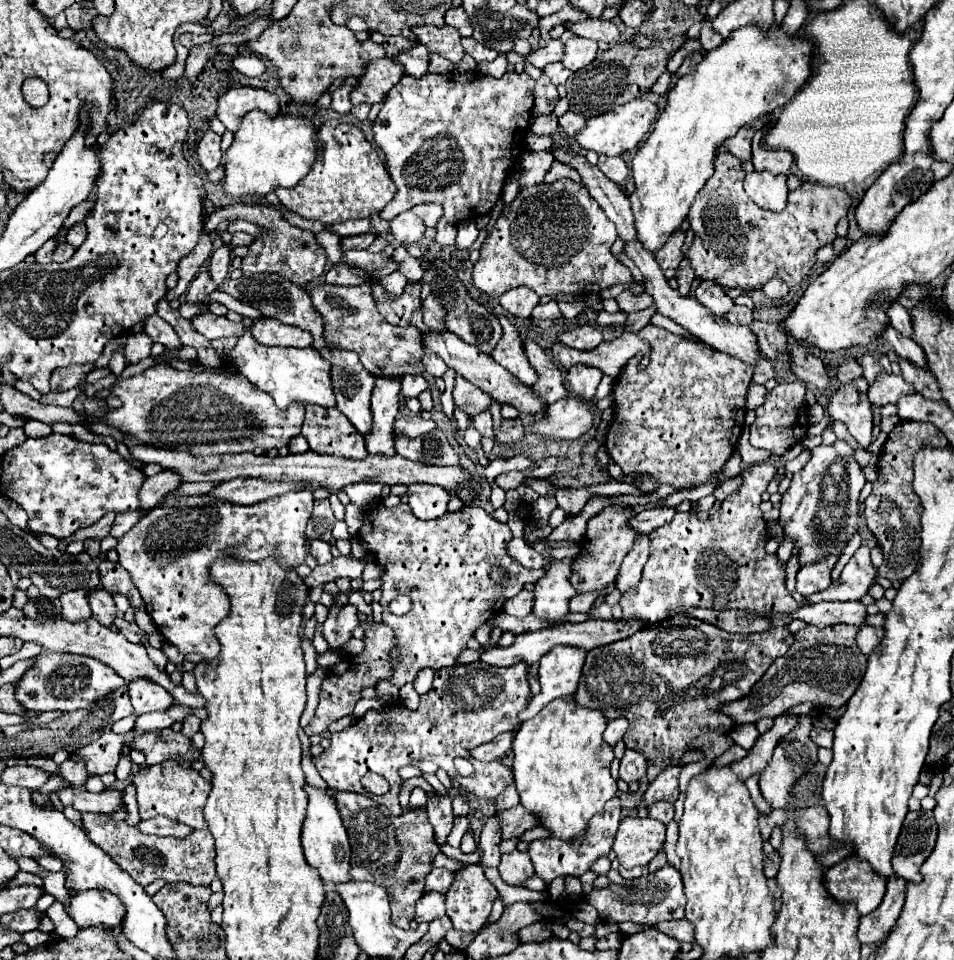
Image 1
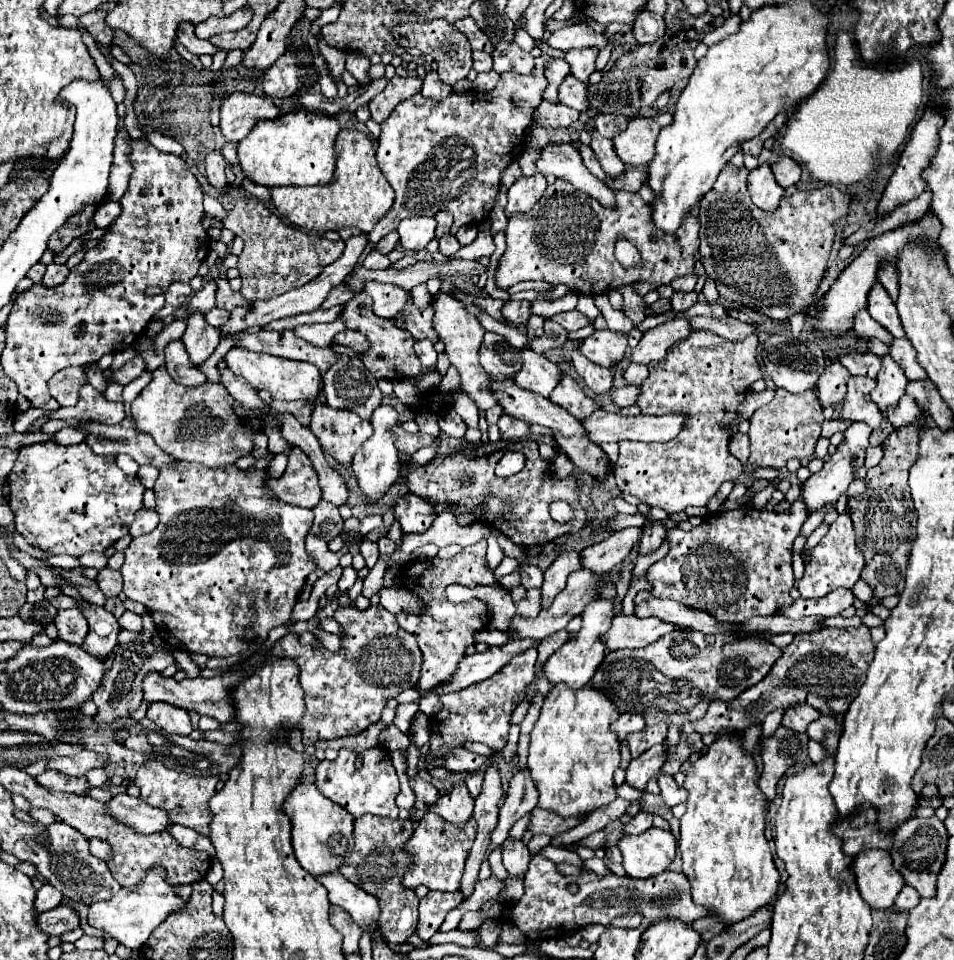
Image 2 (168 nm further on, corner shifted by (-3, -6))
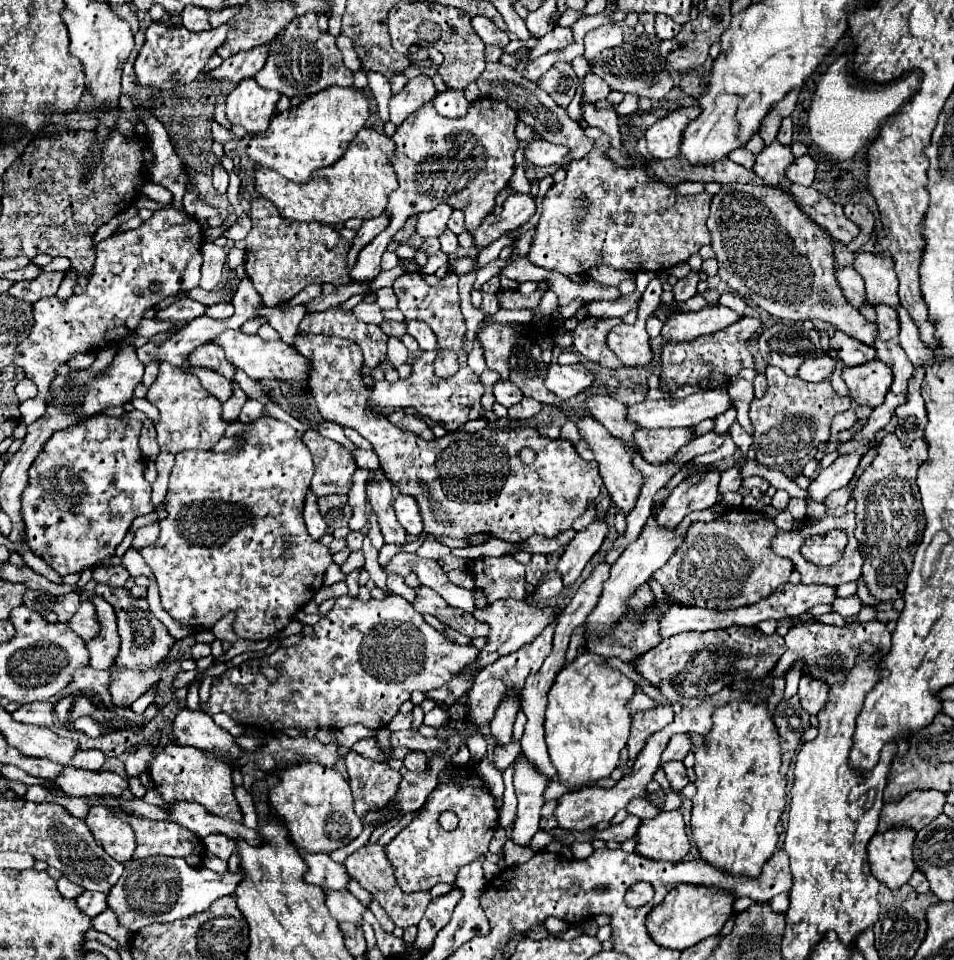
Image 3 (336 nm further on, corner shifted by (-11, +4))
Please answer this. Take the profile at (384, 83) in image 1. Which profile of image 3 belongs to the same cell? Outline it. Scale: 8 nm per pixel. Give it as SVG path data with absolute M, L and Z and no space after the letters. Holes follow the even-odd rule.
M425 74L411 78L401 92L391 96L389 102L389 114L391 114L391 122L393 124L401 124L411 112L415 112L415 108L419 108L419 104L431 102L435 98L437 90L433 86L433 80Z

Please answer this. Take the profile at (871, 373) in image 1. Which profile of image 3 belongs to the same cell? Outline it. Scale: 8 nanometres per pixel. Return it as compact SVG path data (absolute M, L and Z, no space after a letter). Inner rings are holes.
M835 330L833 338L831 338L831 346L837 350L837 354L845 366L861 366L861 364L877 358L877 352L873 346L863 344L863 342L847 336L841 330Z

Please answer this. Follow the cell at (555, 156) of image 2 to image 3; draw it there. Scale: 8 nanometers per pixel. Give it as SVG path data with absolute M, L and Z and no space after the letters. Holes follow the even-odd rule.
M535 140L525 148L525 158L531 160L535 166L551 166L551 164L561 164L571 150L561 144L551 144L545 140Z

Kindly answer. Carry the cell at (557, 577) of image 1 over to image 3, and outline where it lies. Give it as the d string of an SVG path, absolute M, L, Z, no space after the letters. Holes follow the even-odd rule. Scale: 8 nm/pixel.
M591 522L585 530L577 532L577 536L569 542L567 550L563 552L563 556L557 562L557 570L559 570L565 586L577 582L585 564L599 550L605 536L607 536L605 522Z

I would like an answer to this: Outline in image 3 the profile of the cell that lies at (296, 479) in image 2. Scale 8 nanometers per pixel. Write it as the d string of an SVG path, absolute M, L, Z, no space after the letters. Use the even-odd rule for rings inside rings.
M311 428L305 432L305 446L309 448L315 464L315 476L311 480L311 490L315 496L347 494L351 476L357 468L349 450Z

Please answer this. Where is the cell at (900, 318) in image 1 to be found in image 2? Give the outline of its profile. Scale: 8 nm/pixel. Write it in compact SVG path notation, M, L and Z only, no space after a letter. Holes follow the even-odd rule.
M875 282L875 286L869 290L867 310L869 310L871 318L877 320L893 336L897 336L897 338L905 336L901 320L899 320L899 314L897 314L897 308L895 308L891 296L887 294L887 290L879 282Z

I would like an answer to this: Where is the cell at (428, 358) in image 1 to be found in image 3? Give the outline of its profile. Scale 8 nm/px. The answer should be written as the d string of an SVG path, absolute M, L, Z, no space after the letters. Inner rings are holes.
M409 320L407 322L407 332L419 342L421 350L437 350L437 336L421 320Z

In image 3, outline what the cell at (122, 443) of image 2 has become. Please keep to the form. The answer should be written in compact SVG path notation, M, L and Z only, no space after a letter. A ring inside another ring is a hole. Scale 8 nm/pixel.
M145 420L145 422L143 422L141 436L139 436L139 448L141 448L143 458L151 458L151 460L155 460L157 454L159 454L157 436L155 436L155 428L153 428L153 422L151 422L151 420Z

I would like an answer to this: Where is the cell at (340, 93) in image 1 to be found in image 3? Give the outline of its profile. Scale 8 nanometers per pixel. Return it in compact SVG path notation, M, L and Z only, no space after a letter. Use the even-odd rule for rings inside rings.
M307 12L291 20L283 32L283 40L275 42L263 70L255 76L261 88L277 90L285 96L311 96L329 86L353 86L353 72L343 64L335 38L329 32L319 32L317 14Z

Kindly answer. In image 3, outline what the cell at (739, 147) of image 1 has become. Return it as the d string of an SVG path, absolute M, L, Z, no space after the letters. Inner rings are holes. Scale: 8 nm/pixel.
M773 108L771 110L771 116L767 116L767 120L763 120L763 128L761 128L761 138L763 138L763 142L765 144L771 144L773 140L775 140L775 136L777 136L777 132L779 132L779 126L781 126L781 116L777 114L777 110Z

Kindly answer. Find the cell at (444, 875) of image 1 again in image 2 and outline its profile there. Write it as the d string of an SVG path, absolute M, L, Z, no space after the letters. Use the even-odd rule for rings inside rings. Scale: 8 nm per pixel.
M427 812L404 847L405 852L411 856L412 864L404 873L403 886L416 889L419 885L423 885L429 890L441 890L441 892L459 890L459 880L463 874L467 852L471 850L471 844L475 840L475 832L477 826L473 816L467 820L465 826L457 826L449 824L447 820L443 820L433 812Z

